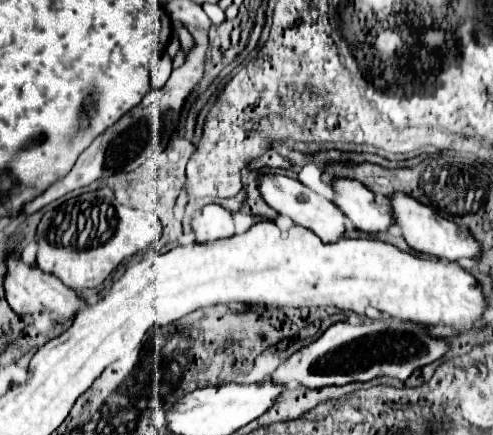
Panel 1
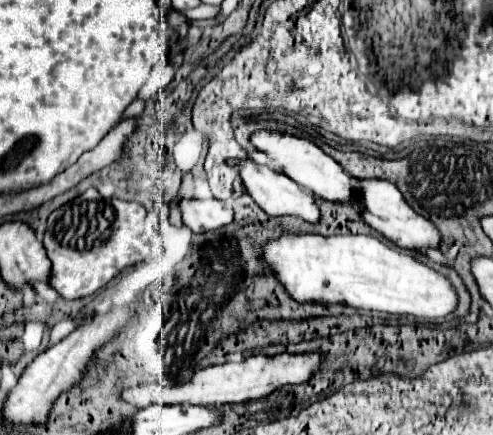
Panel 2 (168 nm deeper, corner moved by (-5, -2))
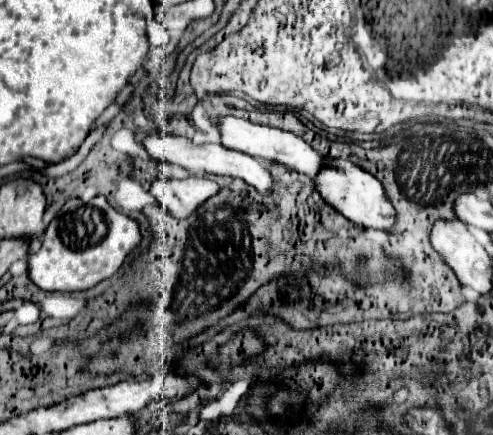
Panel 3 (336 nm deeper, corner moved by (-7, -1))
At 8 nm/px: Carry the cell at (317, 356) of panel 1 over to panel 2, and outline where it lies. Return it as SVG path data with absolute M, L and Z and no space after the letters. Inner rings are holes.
M276 354L276 356L250 356L242 362L228 362L222 366L210 366L198 370L194 378L176 388L164 388L162 392L152 392L150 388L132 388L124 392L124 400L132 402L138 408L144 408L150 402L158 404L242 404L250 400L260 400L270 396L282 386L306 384L312 374L318 372L318 354Z

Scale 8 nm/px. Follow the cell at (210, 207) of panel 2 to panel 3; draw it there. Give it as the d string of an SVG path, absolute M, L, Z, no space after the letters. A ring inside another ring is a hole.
M160 177L152 183L150 193L174 217L188 217L196 207L218 193L220 187L208 177L186 177L186 179L168 179Z

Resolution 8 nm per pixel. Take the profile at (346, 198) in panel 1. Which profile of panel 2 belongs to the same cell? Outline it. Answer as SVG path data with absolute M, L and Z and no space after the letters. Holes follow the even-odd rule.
M262 130L262 132L252 134L252 144L260 152L264 152L268 158L272 158L276 164L280 164L284 168L284 172L294 182L298 182L302 188L310 190L318 198L328 200L328 202L350 202L350 204L358 202L360 182L354 176L350 176L334 158L324 154L314 142L304 140L304 138L296 138L296 136L290 136L290 134Z

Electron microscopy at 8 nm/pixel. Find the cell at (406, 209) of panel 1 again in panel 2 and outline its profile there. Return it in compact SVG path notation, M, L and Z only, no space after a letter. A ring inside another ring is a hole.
M360 180L360 184L362 184L362 190L360 190L358 200L362 204L362 216L374 230L378 230L380 234L384 234L388 240L392 240L396 246L400 246L404 250L420 252L420 250L440 248L442 234L438 234L438 228L434 226L434 222L430 222L428 218L414 212L392 182L388 182L388 180Z

